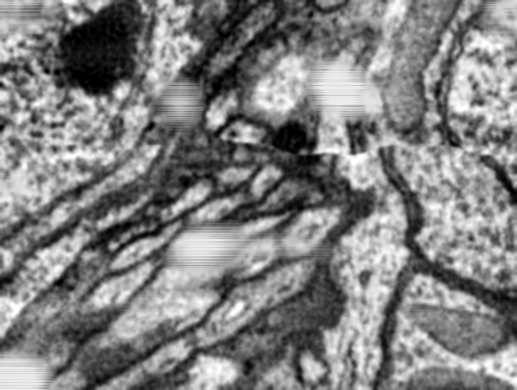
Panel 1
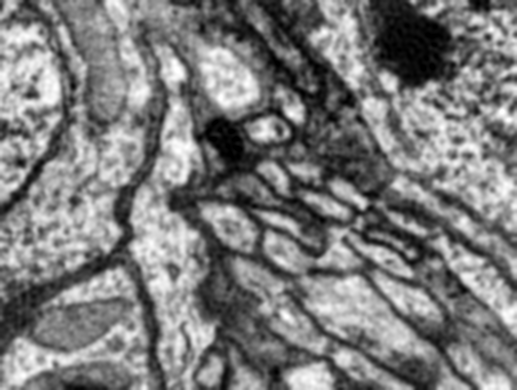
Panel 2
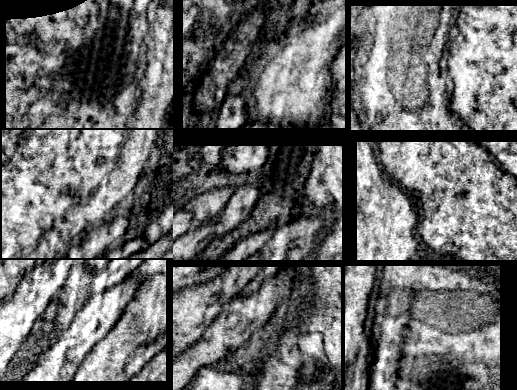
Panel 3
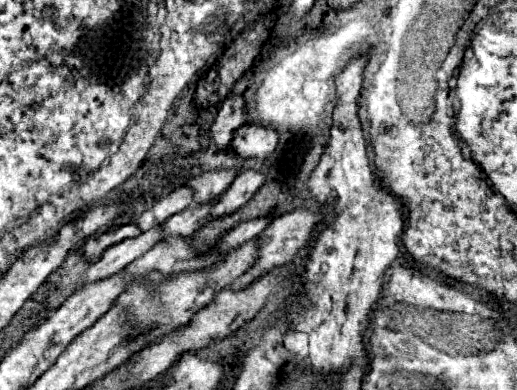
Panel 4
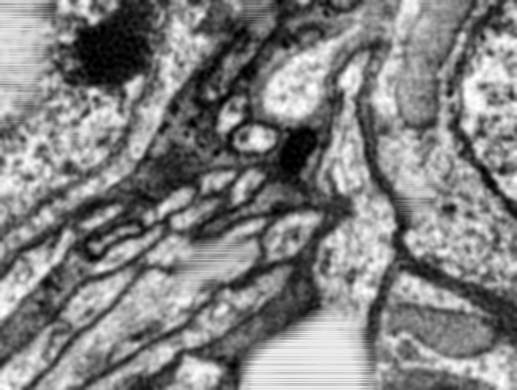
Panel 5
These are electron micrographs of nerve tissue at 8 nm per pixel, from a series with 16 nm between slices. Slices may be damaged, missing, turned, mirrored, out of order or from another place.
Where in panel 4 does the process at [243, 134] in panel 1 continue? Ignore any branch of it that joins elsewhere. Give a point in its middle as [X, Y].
[251, 142]

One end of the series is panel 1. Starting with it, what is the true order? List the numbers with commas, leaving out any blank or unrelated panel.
1, 2, 5, 3, 4

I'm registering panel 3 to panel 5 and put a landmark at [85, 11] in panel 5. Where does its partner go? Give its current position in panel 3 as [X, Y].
[67, 33]

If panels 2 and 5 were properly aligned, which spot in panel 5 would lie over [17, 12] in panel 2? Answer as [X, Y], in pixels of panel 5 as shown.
[506, 19]

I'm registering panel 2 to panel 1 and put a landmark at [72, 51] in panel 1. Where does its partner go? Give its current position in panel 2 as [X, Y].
[437, 43]

